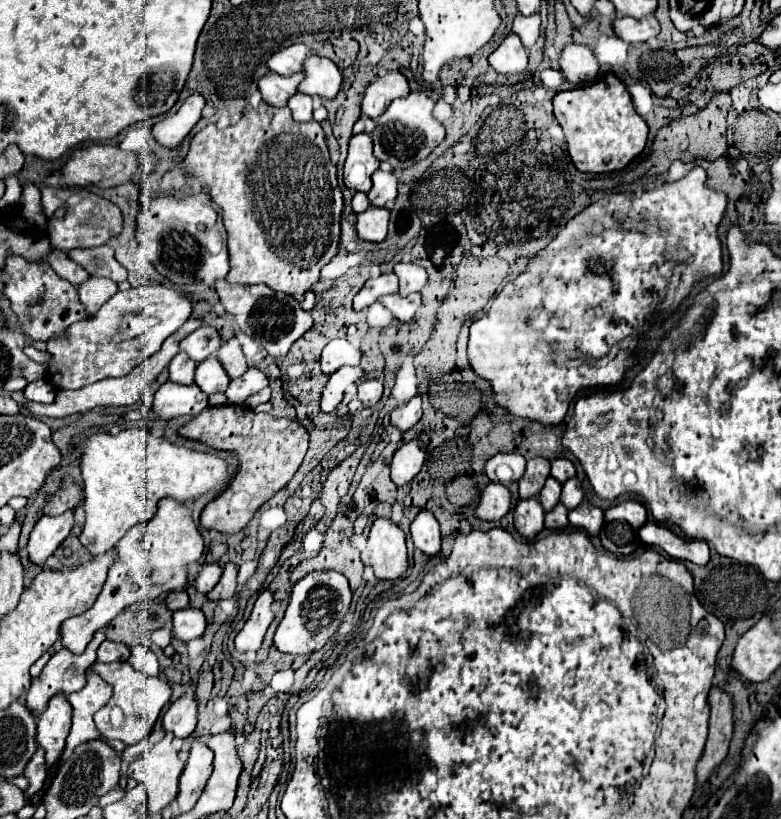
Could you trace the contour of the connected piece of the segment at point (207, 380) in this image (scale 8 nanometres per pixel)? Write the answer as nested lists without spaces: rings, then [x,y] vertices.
[[[209,356],[207,360],[199,362],[197,372],[195,372],[195,384],[205,392],[205,394],[215,394],[215,392],[225,392],[229,386],[231,378],[227,376],[225,368],[219,364],[217,356]]]

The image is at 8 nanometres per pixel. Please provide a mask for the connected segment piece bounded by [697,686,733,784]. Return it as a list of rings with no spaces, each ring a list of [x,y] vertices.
[[[713,686],[709,692],[711,718],[709,718],[709,738],[703,750],[703,756],[697,764],[697,782],[705,784],[711,772],[725,760],[733,730],[733,698],[723,692],[719,686]]]

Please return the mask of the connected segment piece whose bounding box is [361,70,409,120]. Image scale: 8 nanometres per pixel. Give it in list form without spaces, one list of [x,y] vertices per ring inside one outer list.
[[[389,70],[387,74],[379,76],[373,84],[369,84],[369,88],[365,90],[361,106],[363,114],[377,120],[395,98],[403,98],[407,94],[409,94],[407,78],[399,70]]]

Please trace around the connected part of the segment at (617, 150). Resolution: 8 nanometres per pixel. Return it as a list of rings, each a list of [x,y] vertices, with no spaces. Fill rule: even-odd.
[[[603,74],[595,84],[557,92],[553,96],[553,114],[563,128],[567,150],[581,172],[613,172],[625,168],[647,142],[647,122],[635,112],[627,86],[613,74]]]

